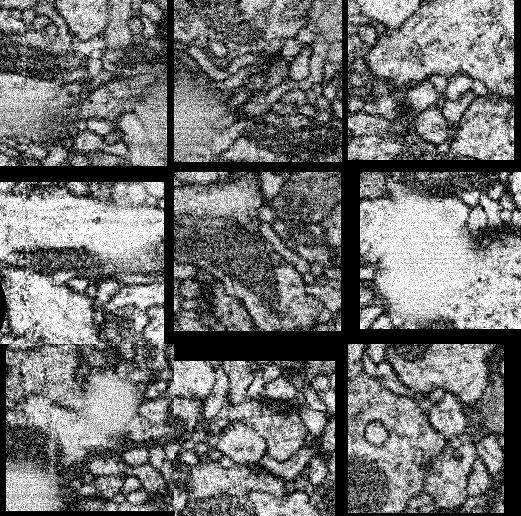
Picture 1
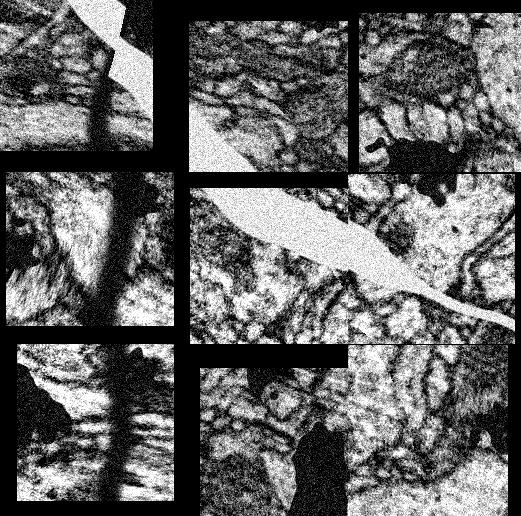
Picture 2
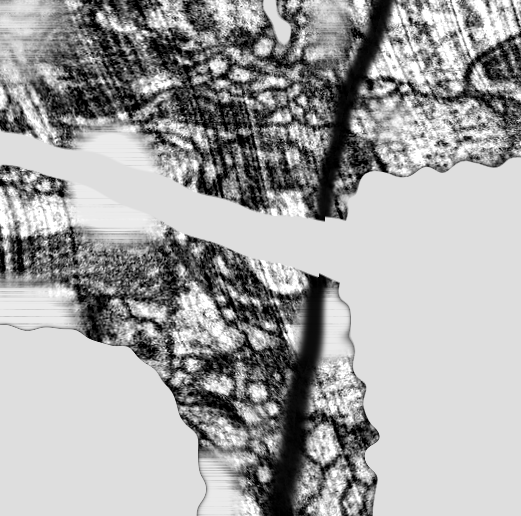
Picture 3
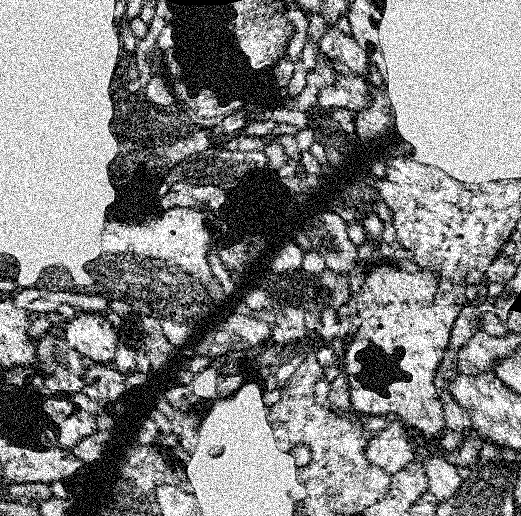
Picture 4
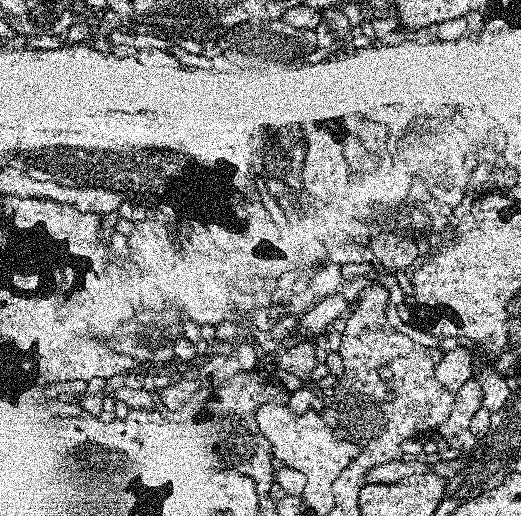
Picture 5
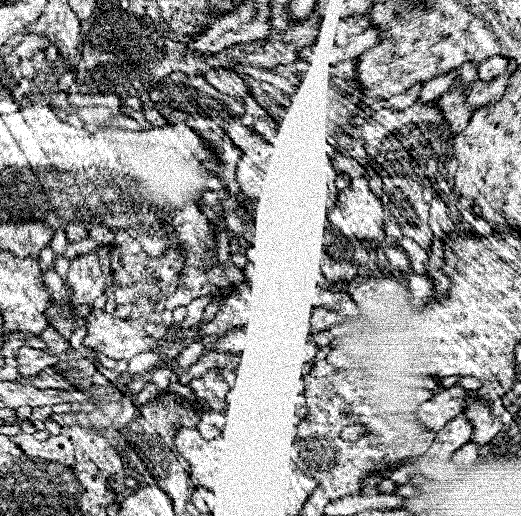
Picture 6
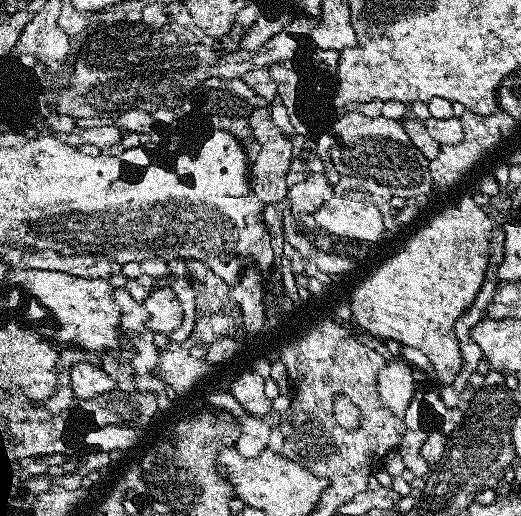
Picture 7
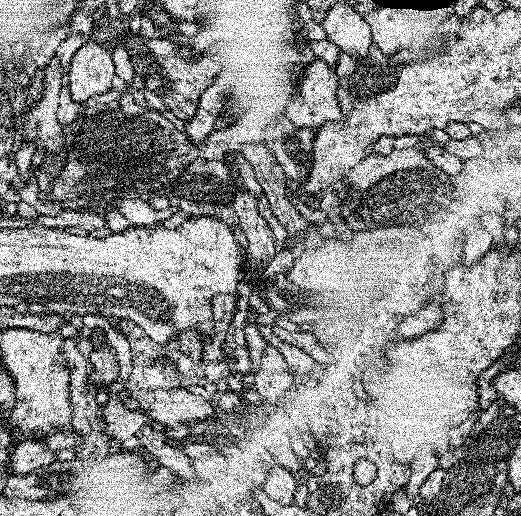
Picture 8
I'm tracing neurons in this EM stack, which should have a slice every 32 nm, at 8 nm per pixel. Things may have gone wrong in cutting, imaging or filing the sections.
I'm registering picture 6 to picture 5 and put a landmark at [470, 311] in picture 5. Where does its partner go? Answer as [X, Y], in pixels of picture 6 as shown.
[476, 353]

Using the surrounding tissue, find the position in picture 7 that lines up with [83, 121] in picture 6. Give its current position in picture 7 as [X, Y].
[100, 147]

